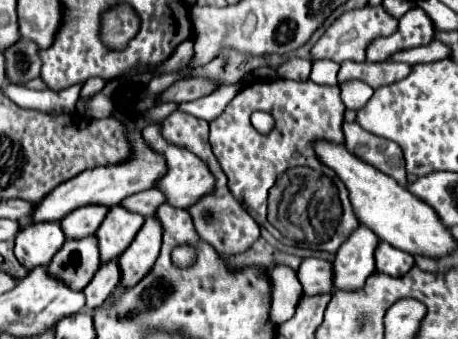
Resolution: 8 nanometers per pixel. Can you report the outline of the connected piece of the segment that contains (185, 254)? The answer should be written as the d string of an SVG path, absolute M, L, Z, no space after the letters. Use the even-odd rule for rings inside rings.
M178 246L174 252L172 252L172 260L178 264L178 266L188 266L192 264L192 258L194 258L194 250L190 246Z

